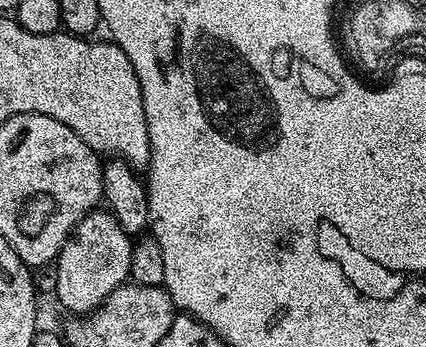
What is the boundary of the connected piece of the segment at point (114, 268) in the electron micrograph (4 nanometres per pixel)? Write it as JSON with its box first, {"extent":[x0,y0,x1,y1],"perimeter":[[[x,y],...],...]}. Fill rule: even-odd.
{"extent":[56,210,134,314],"perimeter":[[[107,210],[89,212],[76,224],[76,228],[68,235],[68,240],[56,256],[56,296],[68,314],[87,314],[93,312],[114,290],[118,290],[129,279],[128,271],[132,261],[134,240],[122,226],[118,226],[115,216]]]}

